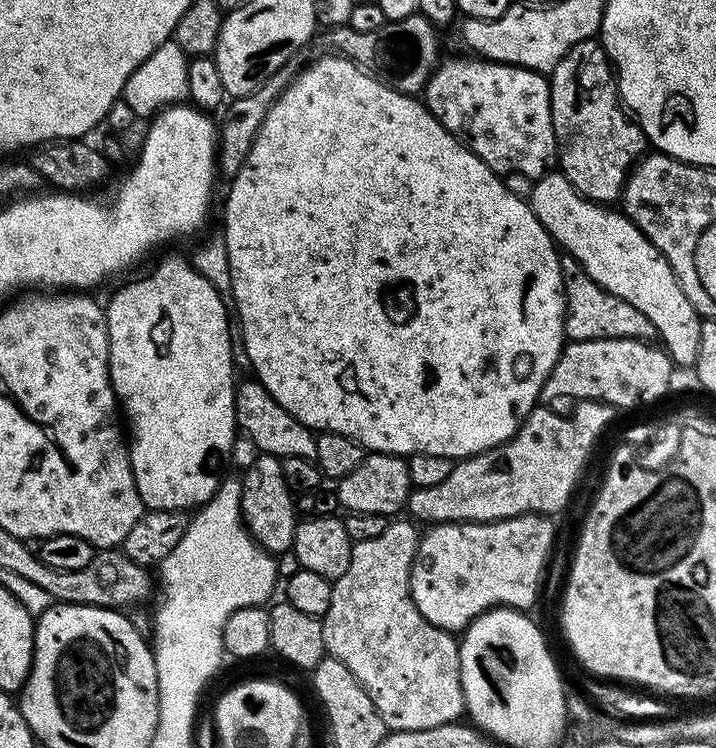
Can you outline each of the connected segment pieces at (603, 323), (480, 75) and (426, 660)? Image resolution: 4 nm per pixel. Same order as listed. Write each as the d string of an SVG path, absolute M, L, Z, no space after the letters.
M561 259L560 270L564 273L564 335L568 340L626 338L652 342L657 339L654 322L650 322L642 310L598 286L594 278L584 273L577 260Z
M463 55L456 56L453 60L441 59L433 68L432 75L424 83L424 107L451 136L466 145L475 156L482 158L482 162L486 162L486 166L490 166L490 170L494 170L501 178L525 176L528 182L535 182L553 171L557 163L556 135L550 106L552 86L549 77L522 66L496 64L492 60Z
M396 518L388 523L379 536L353 543L352 553L350 554L350 566L346 570L346 574L342 574L342 578L338 578L333 583L330 610L326 610L326 614L322 618L324 622L322 638L324 639L325 653L331 659L342 662L342 666L346 666L346 670L350 670L350 674L354 674L354 678L358 678L362 690L366 690L366 694L370 694L370 702L374 702L385 729L394 732L401 732L402 730L430 730L434 726L457 723L465 715L462 678L460 677L460 645L457 637L453 633L436 628L430 622L426 622L426 618L422 618L418 606L414 606L414 598L410 594L410 570L416 557L416 546L418 543L418 528L416 532L415 526L417 527L411 519Z

